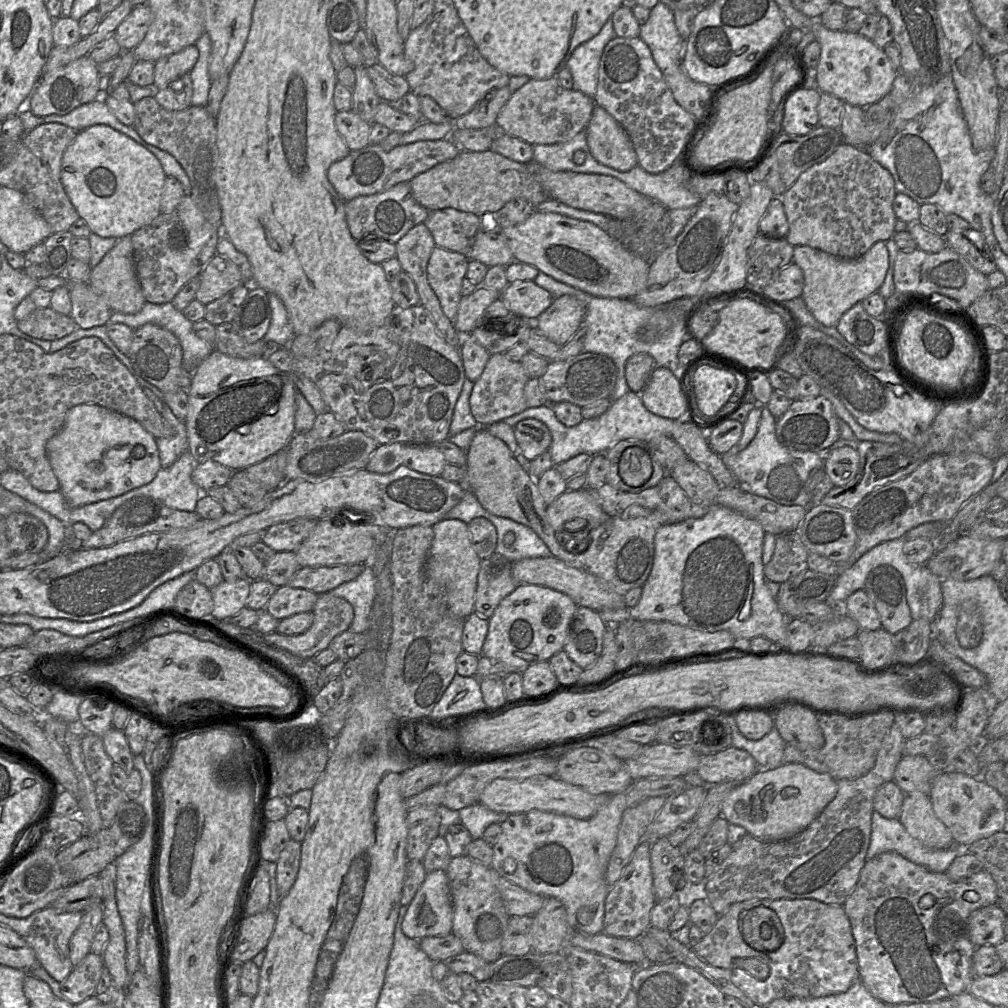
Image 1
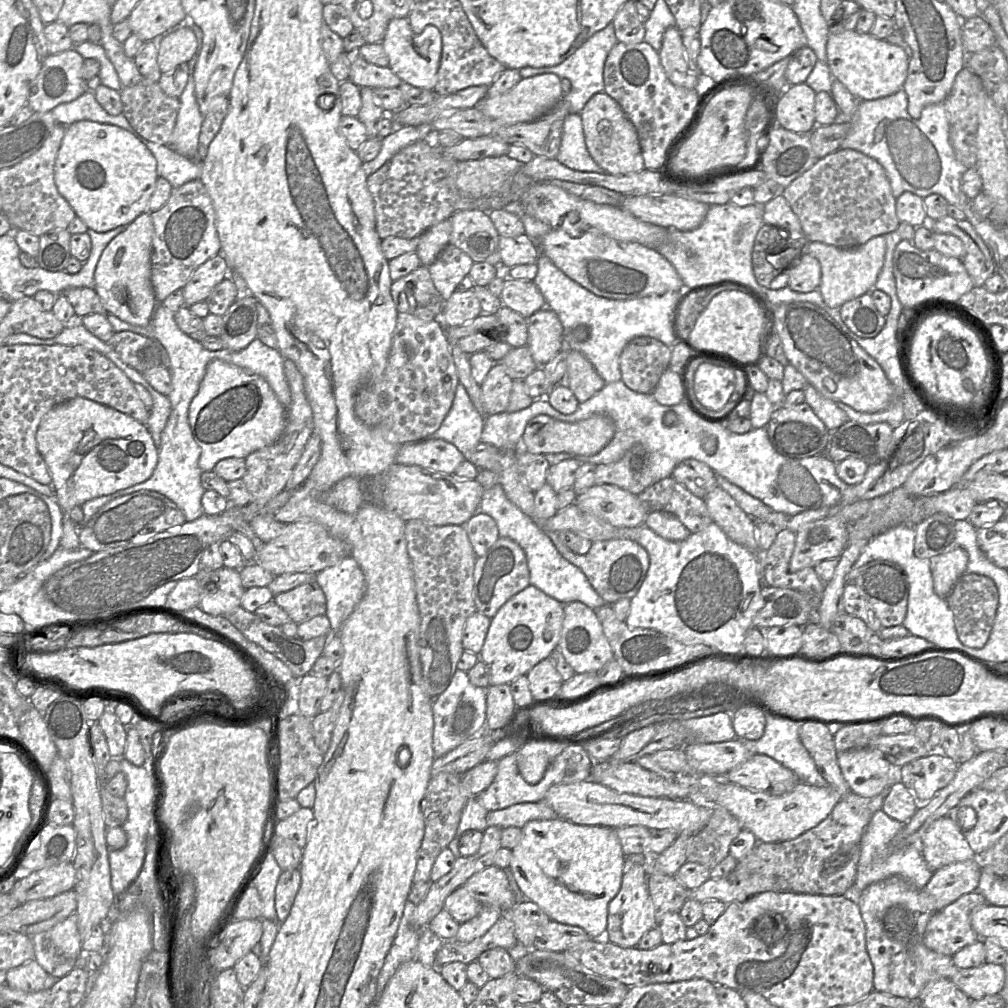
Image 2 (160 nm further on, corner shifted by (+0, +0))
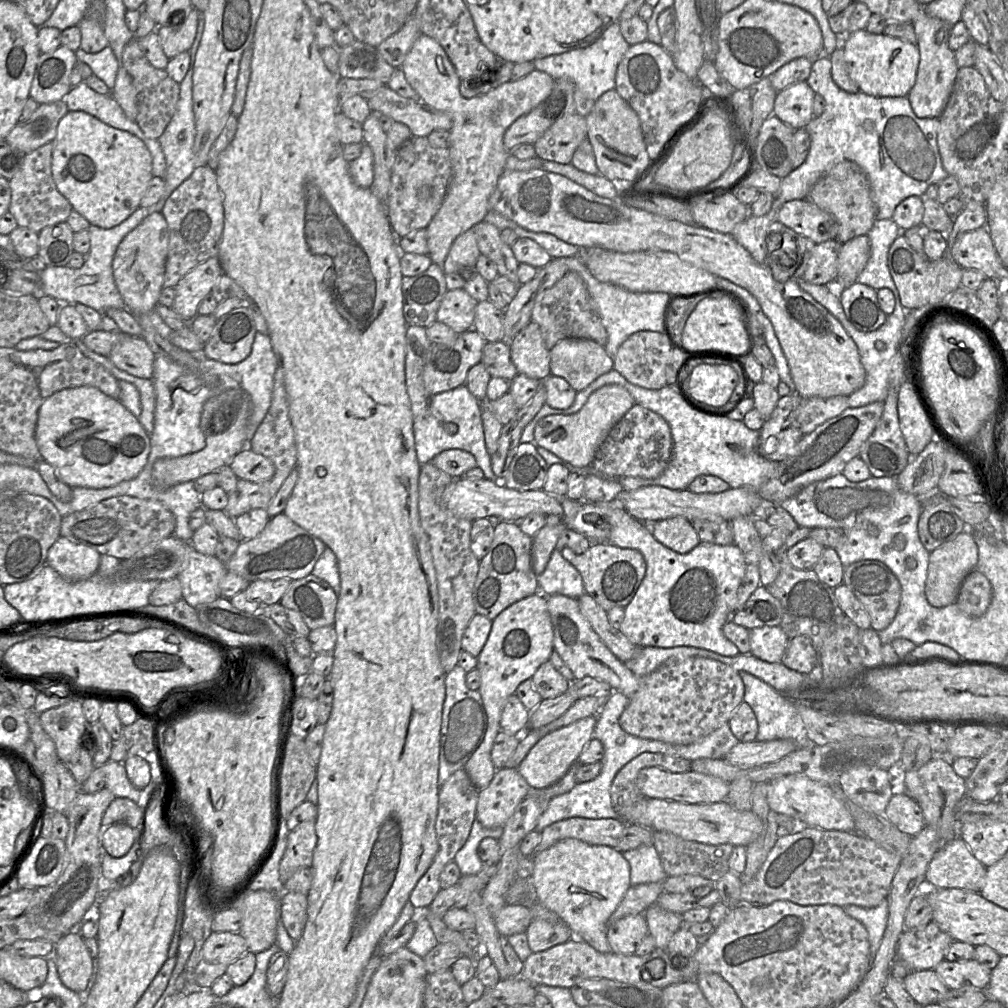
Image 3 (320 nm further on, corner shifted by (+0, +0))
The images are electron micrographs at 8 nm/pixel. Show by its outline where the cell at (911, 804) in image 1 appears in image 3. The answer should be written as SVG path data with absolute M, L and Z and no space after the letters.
M961 837L943 845L932 858L926 872L928 885L980 892L986 869L971 853Z

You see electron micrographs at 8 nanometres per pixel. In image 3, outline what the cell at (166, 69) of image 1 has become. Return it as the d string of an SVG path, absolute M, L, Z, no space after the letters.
M193 7L182 22L179 18L183 15L184 12L174 12L168 26L158 26L156 29L161 47L169 59L189 51L196 36L199 12Z

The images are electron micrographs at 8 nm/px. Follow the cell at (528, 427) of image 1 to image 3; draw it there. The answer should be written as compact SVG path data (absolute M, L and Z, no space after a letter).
M615 384L605 385L593 392L577 413L542 418L534 429L534 443L575 467L590 466L609 431L634 405L633 397L624 387Z

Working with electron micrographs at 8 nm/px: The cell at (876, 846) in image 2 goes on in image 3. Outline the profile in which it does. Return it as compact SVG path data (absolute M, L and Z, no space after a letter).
M888 897L873 908L863 908L857 905L844 907L845 912L863 924L869 934L871 964L886 931L889 917Z

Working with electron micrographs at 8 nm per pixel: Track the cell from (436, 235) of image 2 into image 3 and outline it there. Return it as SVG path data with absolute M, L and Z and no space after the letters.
M425 34L416 39L400 69L420 101L449 114L453 121L448 139L451 180L442 205L425 228L428 256L432 263L442 265L454 240L484 221L489 211L489 198L511 153L503 143L506 130L517 118L529 113L550 95L555 79L534 69L525 77L509 80L484 95L465 98L459 92L461 80L445 50Z

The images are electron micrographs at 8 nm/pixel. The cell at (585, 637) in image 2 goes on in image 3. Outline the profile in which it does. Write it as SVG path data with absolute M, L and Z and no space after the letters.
M555 594L547 596L547 608L551 618L553 632L554 632L554 650L560 655L561 659L565 662L565 664L571 670L574 680L580 680L584 677L590 676L596 679L600 679L608 683L613 691L619 691L626 696L628 701L625 709L623 710L622 714L619 718L619 724L621 728L630 735L637 736L640 738L645 739L652 739L652 740L659 740L663 742L667 742L670 744L676 745L688 745L692 744L701 738L709 735L714 730L718 729L724 723L728 723L729 719L731 718L734 711L738 708L738 706L744 701L744 692L745 687L744 683L741 679L740 673L735 671L732 667L717 660L713 660L710 658L703 658L703 657L694 657L694 658L687 658L687 659L676 659L670 658L660 667L658 667L653 672L645 675L645 676L636 676L631 670L629 670L625 664L620 661L602 642L598 634L592 629L588 620L583 616L578 599L573 597L564 596L561 594Z

